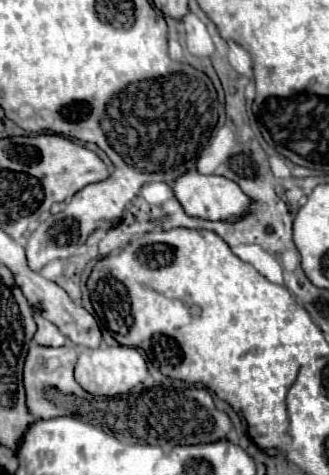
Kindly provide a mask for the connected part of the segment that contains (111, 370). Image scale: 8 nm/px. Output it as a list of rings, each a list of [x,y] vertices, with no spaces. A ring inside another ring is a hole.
[[[103,328],[102,337],[101,347],[98,347],[98,349],[84,349],[78,355],[74,377],[76,377],[78,385],[84,391],[88,391],[90,395],[114,397],[114,395],[120,395],[120,393],[128,393],[132,387],[136,387],[138,383],[142,383],[148,377],[146,361],[142,359],[142,355],[138,353],[136,348],[120,345],[107,328],[106,331]]]

